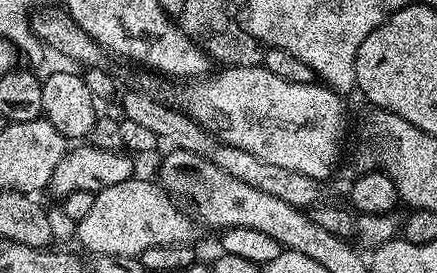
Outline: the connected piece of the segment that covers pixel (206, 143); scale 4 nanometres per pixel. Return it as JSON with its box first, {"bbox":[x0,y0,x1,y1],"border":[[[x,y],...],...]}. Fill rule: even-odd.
{"bbox":[120,92,325,210],"border":[[[125,92],[121,96],[120,115],[131,122],[139,122],[148,126],[158,138],[158,141],[169,143],[173,148],[182,148],[191,154],[199,154],[199,158],[207,158],[207,162],[215,162],[219,170],[239,178],[239,182],[247,182],[247,186],[255,186],[255,190],[263,190],[274,198],[283,202],[291,202],[291,206],[302,210],[312,209],[320,205],[325,196],[322,181],[307,178],[307,174],[295,174],[295,170],[283,170],[283,166],[275,166],[271,162],[263,162],[263,158],[255,158],[255,154],[247,154],[230,144],[218,142],[216,137],[210,136],[197,125],[184,111],[176,112],[157,100],[152,100],[143,92]],[[122,112],[122,113],[121,113]]]}

